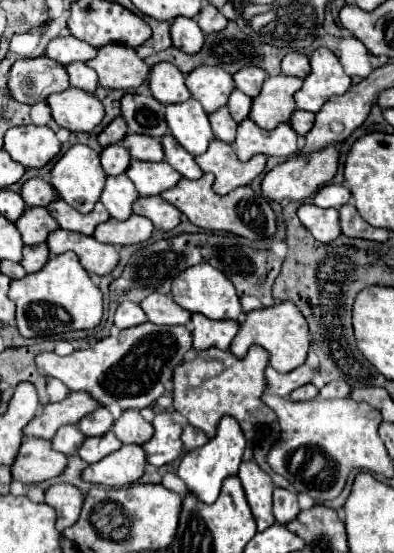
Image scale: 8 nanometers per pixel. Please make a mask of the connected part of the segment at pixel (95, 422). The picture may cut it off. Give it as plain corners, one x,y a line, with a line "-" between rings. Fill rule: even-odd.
99,407
91,415
83,417
77,425
85,433
85,437
99,437
99,435
105,435
113,427
113,415
109,413
107,407

